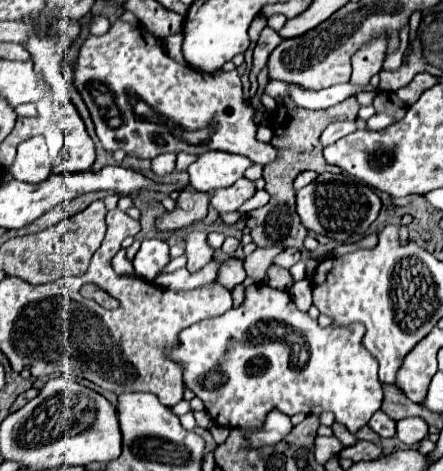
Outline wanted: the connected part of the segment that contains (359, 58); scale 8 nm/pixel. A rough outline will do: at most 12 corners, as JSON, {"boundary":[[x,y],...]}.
{"boundary":[[375,38],[353,56],[349,84],[367,86],[385,60],[385,38]]}

